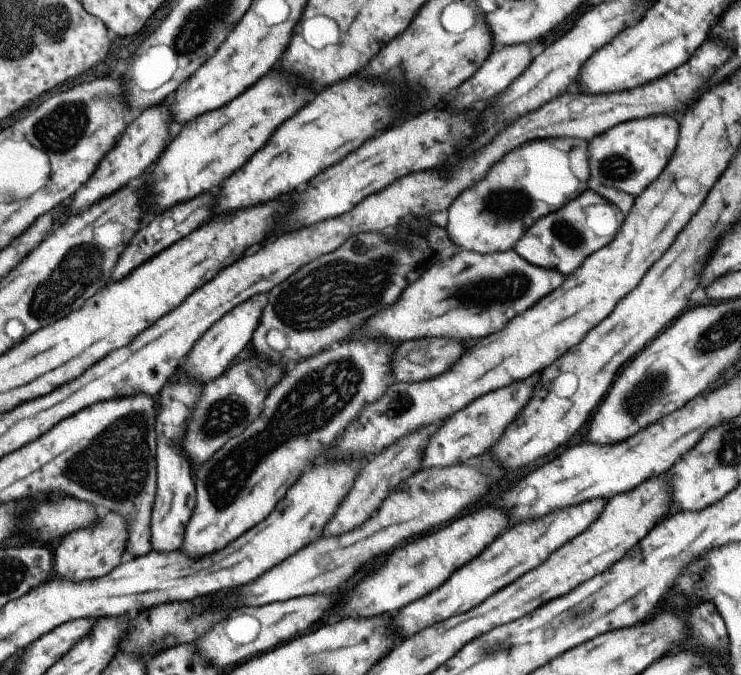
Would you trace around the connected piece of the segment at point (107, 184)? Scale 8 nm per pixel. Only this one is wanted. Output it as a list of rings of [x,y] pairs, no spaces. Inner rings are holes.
[[[163,106],[157,108],[149,108],[143,110],[135,120],[131,120],[125,128],[125,132],[121,132],[121,136],[117,138],[117,142],[113,144],[113,148],[99,160],[97,170],[93,172],[93,176],[87,180],[87,184],[83,184],[69,202],[69,208],[79,212],[81,208],[91,206],[93,202],[97,202],[99,198],[105,198],[113,192],[117,192],[119,188],[123,188],[131,178],[137,178],[139,174],[143,174],[147,170],[149,164],[155,162],[155,158],[159,156],[159,152],[165,146],[165,138],[169,134],[169,114]]]

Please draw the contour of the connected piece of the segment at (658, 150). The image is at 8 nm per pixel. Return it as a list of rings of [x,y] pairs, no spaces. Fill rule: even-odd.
[[[647,116],[617,124],[587,142],[589,177],[597,178],[602,186],[637,196],[659,176],[675,148],[675,140],[677,122],[669,116]]]

